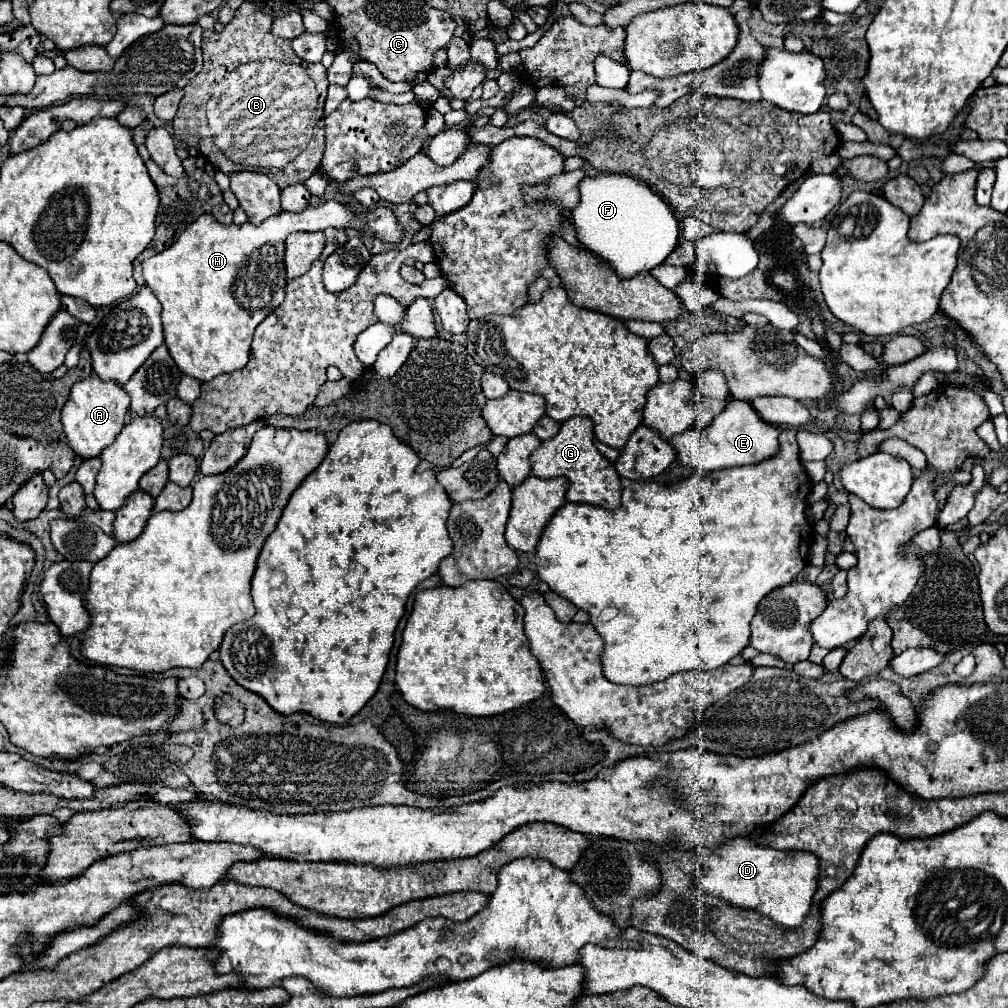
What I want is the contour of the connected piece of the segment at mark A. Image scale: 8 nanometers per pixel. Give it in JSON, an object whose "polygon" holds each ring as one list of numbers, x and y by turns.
{"polygon":[[88,376,76,382,62,408,64,434,68,438,70,448,76,452,76,456,92,458,98,456,106,446,110,446,120,434,120,430,124,428,128,406,130,406,128,394,124,394,122,384,118,382,104,382,98,376]]}

